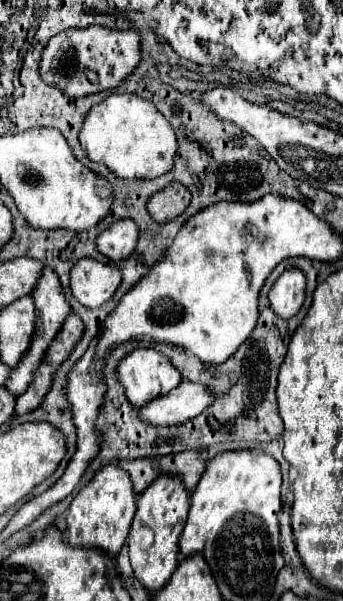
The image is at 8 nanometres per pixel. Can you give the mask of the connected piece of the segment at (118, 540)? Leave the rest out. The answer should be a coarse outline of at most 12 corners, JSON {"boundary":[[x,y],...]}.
{"boundary":[[101,467],[67,515],[73,547],[119,553],[135,513],[123,467]]}

